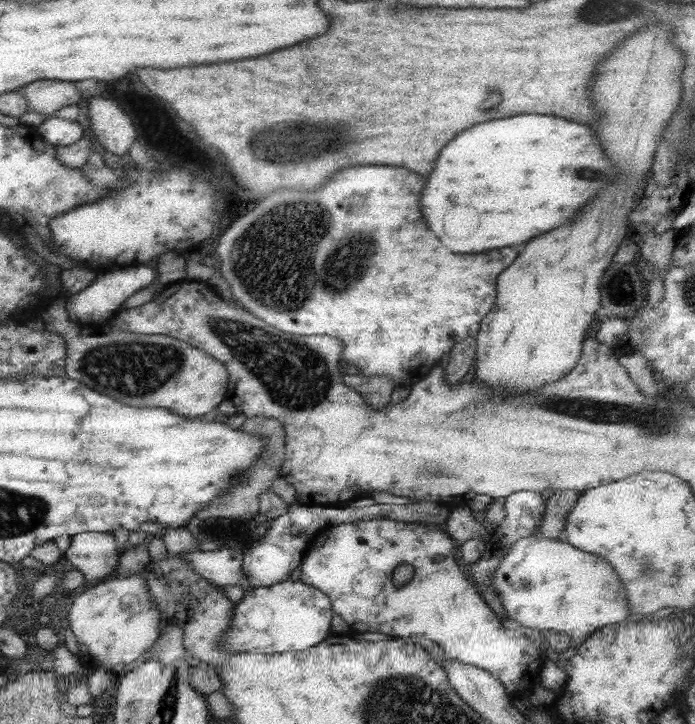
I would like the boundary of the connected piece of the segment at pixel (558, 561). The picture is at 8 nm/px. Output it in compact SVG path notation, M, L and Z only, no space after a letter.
M535 532L516 540L515 544L511 544L507 552L503 553L503 559L494 570L490 583L499 597L507 619L524 627L525 631L537 628L541 632L549 629L563 633L569 636L571 644L576 645L603 627L629 620L628 600L613 568L604 558L580 552L567 544L565 539L551 540L545 536L536 536Z

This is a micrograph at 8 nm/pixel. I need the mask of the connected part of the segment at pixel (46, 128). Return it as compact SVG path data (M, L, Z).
M47 117L35 129L43 142L54 148L75 144L83 138L83 130L77 121L57 117Z

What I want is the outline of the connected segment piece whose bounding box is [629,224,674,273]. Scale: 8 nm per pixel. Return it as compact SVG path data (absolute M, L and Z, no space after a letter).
M640 224L629 236L635 244L638 244L638 256L643 256L643 260L651 262L651 266L657 270L657 273L663 273L670 267L674 241L667 237L668 235L655 234L653 226L648 226L648 224Z

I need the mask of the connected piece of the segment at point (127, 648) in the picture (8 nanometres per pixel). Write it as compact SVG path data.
M139 574L128 577L106 578L94 587L80 589L73 597L67 612L69 628L75 636L79 649L77 656L89 669L116 670L122 672L132 667L135 661L146 652L159 636L159 611L152 603L146 580Z

